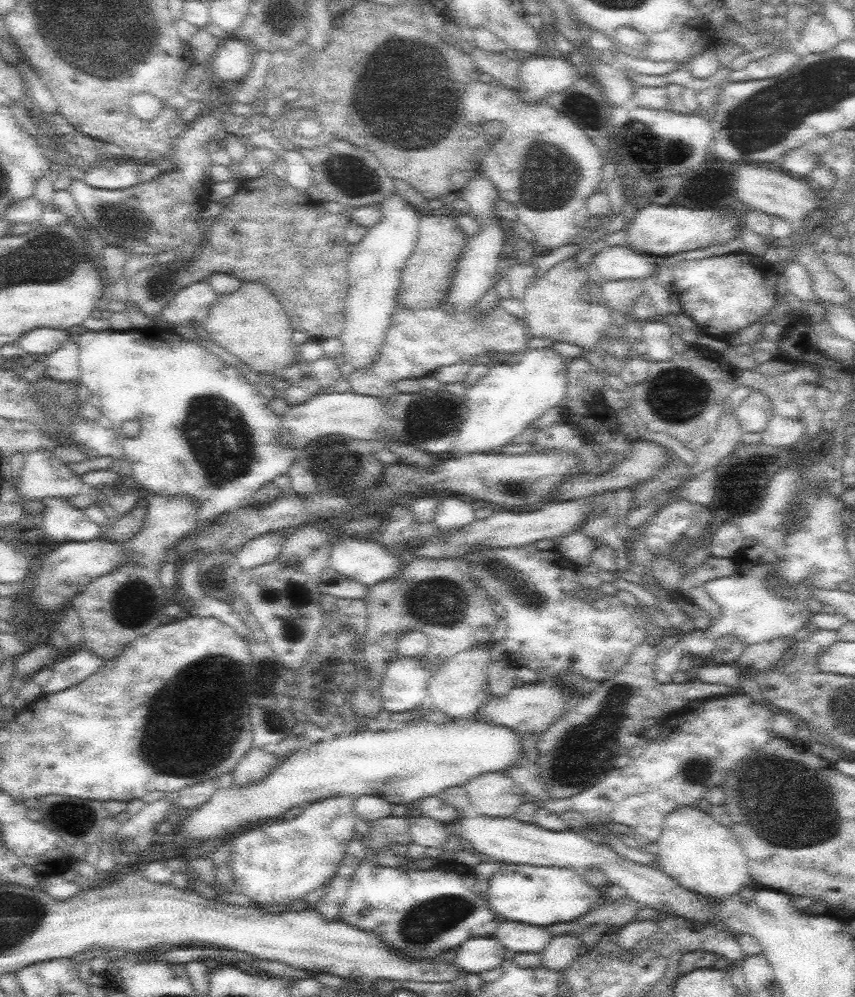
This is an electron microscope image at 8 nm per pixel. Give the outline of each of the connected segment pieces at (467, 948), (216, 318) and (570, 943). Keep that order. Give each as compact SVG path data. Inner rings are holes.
M493 937L470 938L456 950L455 956L454 963L462 972L481 973L500 967L507 952L502 942Z
M243 282L243 285L232 294L222 294L210 309L207 320L204 323L206 332L217 349L225 348L232 352L254 372L274 374L277 370L284 370L299 359L299 337L293 330L291 320L284 305L276 298L276 295L265 284L259 282Z
M575 935L553 937L550 945L541 953L541 966L546 966L554 972L564 972L581 954L579 948L582 943L582 939Z

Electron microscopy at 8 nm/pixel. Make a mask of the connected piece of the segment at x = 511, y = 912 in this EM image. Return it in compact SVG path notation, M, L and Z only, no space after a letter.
M502 864L483 887L486 902L494 914L532 926L550 927L561 922L577 921L605 900L602 888L586 882L584 875L578 874L576 870L558 866Z

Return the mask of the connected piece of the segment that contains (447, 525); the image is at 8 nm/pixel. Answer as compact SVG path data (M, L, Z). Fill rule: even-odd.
M457 494L440 497L434 523L442 533L464 529L476 520L476 508L472 506L474 500L462 500L462 498L465 497Z

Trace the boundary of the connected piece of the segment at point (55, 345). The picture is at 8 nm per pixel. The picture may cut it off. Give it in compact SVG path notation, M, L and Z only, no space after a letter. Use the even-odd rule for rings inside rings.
M35 328L19 338L17 344L26 354L46 354L58 350L68 338L66 330L54 328Z

